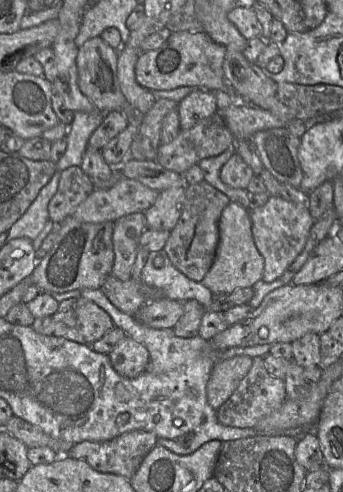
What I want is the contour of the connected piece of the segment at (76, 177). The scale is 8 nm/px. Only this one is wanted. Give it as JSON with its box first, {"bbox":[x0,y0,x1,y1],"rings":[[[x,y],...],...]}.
{"bbox":[48,166,95,225],"rings":[[[79,166],[60,172],[56,193],[48,204],[49,218],[56,225],[71,217],[77,206],[95,189],[92,179]]]}

